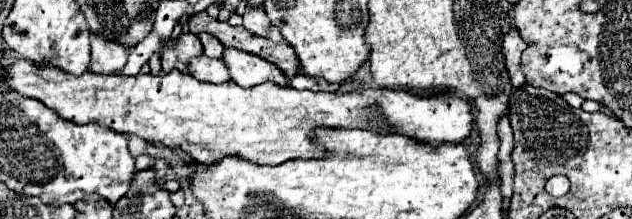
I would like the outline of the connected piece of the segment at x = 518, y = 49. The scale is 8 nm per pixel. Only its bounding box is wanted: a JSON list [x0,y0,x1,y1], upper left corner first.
[502,28,528,88]

